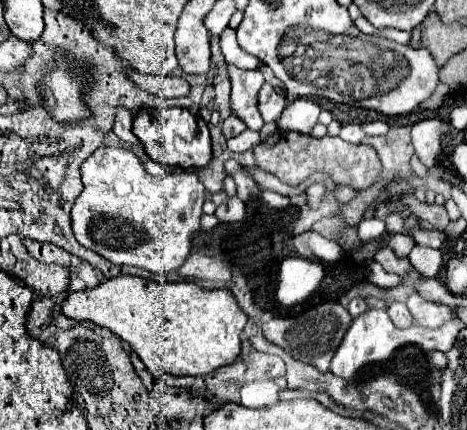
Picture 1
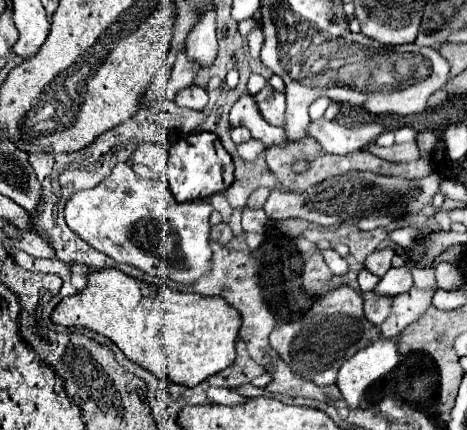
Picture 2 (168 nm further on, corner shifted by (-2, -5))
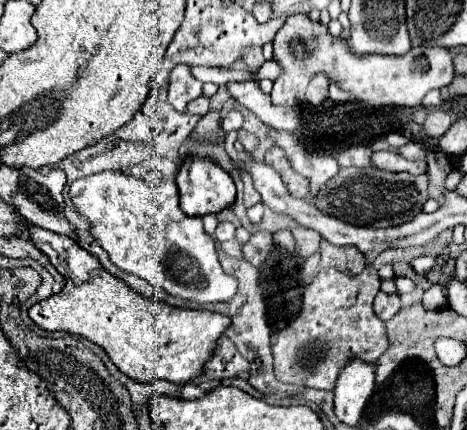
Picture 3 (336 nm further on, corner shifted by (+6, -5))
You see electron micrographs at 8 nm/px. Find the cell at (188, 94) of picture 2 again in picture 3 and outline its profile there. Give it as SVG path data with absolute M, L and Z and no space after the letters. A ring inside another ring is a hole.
M198 96L196 100L192 100L190 104L188 104L188 114L198 114L198 116L204 116L204 114L208 114L208 98L206 96Z

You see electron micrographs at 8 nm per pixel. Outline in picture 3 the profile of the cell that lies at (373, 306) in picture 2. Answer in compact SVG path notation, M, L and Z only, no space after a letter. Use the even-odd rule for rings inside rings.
M378 292L378 296L374 298L374 312L380 320L390 320L392 316L396 316L400 310L400 298L394 294L386 294L386 292Z

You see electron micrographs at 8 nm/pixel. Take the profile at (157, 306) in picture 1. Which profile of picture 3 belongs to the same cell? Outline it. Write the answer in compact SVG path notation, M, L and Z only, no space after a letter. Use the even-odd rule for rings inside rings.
M32 226L30 240L50 258L52 266L56 266L66 280L58 294L52 294L30 308L30 318L42 330L62 330L94 342L108 354L120 372L138 382L164 378L168 382L184 384L198 376L212 356L218 338L230 326L228 316L208 310L174 308L166 302L154 302L128 290L128 286L106 272L90 252L66 236Z

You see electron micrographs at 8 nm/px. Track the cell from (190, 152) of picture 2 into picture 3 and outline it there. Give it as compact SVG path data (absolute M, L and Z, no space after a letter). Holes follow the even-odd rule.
M186 158L180 166L180 172L176 176L176 184L180 188L180 206L188 216L204 216L204 214L216 214L224 208L230 208L236 202L236 186L228 172L224 172L220 166L216 166L208 158Z

